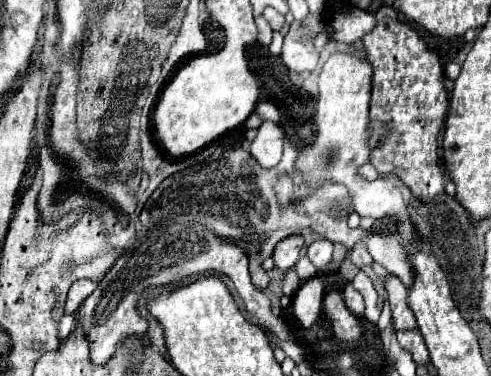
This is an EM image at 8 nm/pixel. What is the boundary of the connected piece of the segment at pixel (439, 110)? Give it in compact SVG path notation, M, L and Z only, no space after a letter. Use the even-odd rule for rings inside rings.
M382 18L370 32L362 36L362 44L366 50L366 60L372 66L372 100L370 100L370 164L380 175L394 174L398 176L410 192L420 202L430 202L436 194L444 192L446 182L450 182L450 174L444 164L440 164L438 156L438 134L444 128L446 112L450 104L450 94L444 86L444 66L440 56L426 46L416 30L412 30L406 22Z

